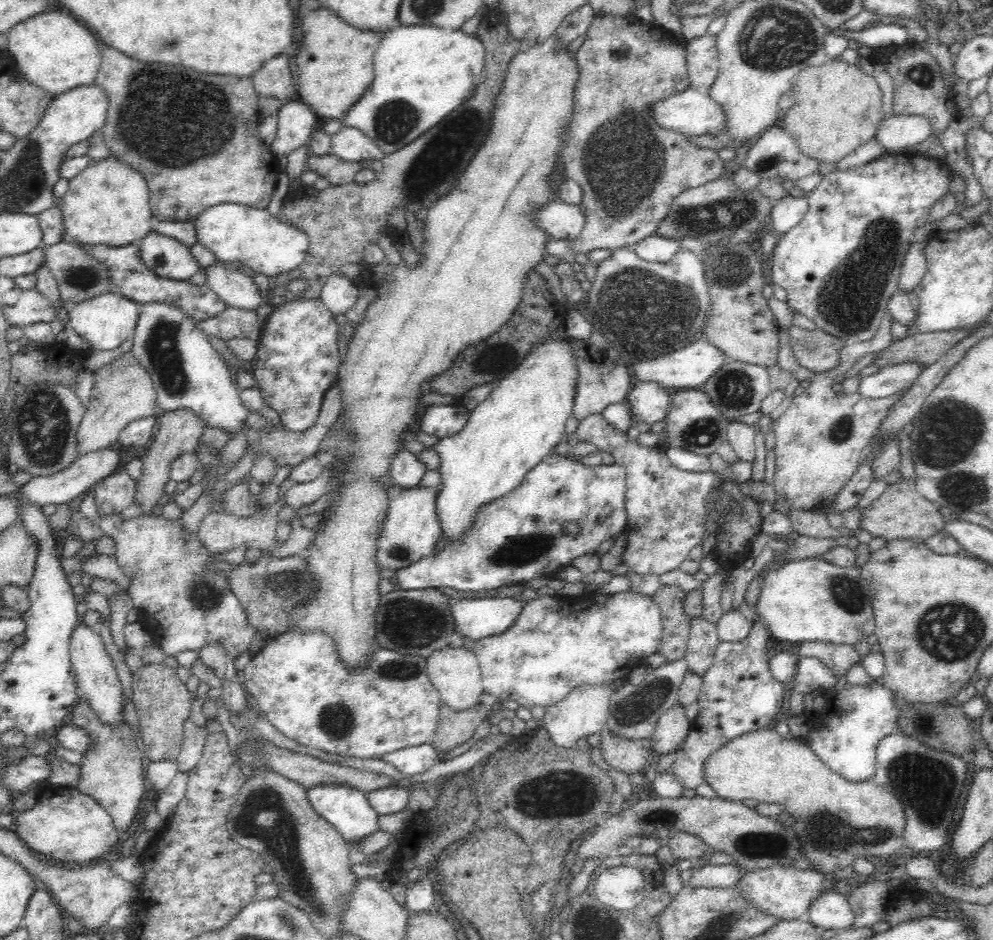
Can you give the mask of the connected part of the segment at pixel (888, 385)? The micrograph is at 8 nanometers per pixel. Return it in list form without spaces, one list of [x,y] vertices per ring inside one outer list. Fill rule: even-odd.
[[[902,363],[884,367],[874,374],[861,378],[857,392],[866,398],[896,395],[898,390],[909,388],[925,367],[918,363]]]

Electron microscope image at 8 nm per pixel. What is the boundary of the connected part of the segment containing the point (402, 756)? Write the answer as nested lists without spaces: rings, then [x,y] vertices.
[[[428,744],[408,746],[390,754],[384,754],[381,760],[396,767],[405,777],[410,778],[415,774],[424,773],[438,762],[438,753]]]

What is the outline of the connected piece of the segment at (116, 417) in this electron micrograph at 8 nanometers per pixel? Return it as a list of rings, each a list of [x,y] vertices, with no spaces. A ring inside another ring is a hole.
[[[134,357],[117,358],[112,364],[95,371],[91,400],[76,432],[78,456],[117,445],[119,434],[130,422],[155,415],[157,401],[154,397],[152,379],[144,368],[138,366]]]

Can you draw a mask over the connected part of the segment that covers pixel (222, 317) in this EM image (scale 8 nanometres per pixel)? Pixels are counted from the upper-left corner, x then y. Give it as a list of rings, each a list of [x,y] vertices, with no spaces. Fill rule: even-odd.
[[[226,306],[216,316],[198,322],[198,326],[209,336],[216,336],[221,340],[250,339],[260,342],[265,322],[269,316],[259,318],[256,310],[244,310]]]

